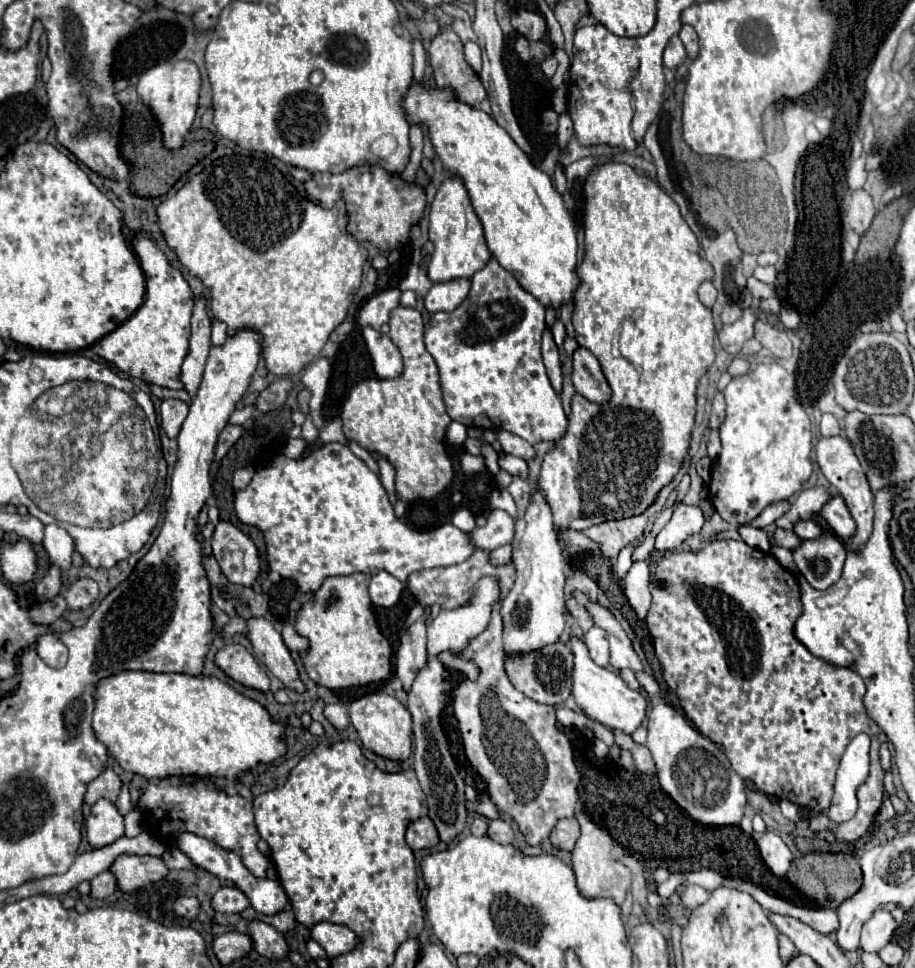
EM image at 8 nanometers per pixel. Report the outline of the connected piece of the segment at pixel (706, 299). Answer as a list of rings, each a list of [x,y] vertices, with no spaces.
[[[705,281],[705,283],[699,287],[699,301],[701,301],[703,305],[711,307],[711,305],[715,303],[715,299],[717,299],[717,289],[713,287],[711,281]]]

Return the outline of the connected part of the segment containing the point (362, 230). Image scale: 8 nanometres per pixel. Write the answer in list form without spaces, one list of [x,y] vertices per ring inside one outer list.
[[[359,165],[359,167],[351,167],[343,173],[315,173],[311,181],[305,183],[305,191],[307,195],[317,201],[321,207],[331,207],[335,205],[337,199],[345,199],[347,203],[347,213],[349,213],[349,231],[363,243],[369,241],[373,243],[377,249],[387,251],[397,247],[399,243],[407,243],[409,241],[409,231],[411,227],[421,219],[423,209],[425,209],[425,173],[419,171],[413,183],[403,183],[399,179],[399,175],[391,175],[381,167],[375,165]]]

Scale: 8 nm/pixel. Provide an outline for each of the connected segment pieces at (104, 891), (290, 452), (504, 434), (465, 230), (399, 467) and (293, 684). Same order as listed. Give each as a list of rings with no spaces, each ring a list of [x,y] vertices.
[[[103,871],[99,873],[95,879],[91,879],[91,899],[107,899],[113,891],[117,889],[115,877],[111,875],[111,871]]]
[[[289,439],[285,449],[283,449],[283,455],[289,457],[289,459],[299,459],[303,449],[305,449],[305,441],[303,439]]]
[[[499,431],[497,435],[497,441],[501,443],[503,451],[509,453],[509,455],[515,455],[515,457],[521,457],[525,461],[531,461],[535,457],[535,449],[529,441],[521,439],[519,435],[513,435],[509,431]]]
[[[447,177],[431,203],[429,239],[435,245],[435,251],[427,267],[427,275],[433,283],[451,281],[455,277],[471,277],[475,271],[483,269],[485,263],[491,259],[491,253],[483,237],[483,225],[475,215],[465,183],[459,177]]]
[[[397,307],[391,313],[389,319],[389,337],[391,341],[399,347],[403,355],[403,373],[395,379],[367,379],[361,381],[353,387],[349,399],[343,405],[341,411],[341,421],[343,421],[343,433],[347,441],[359,443],[369,455],[379,461],[385,459],[393,465],[395,469],[395,487],[397,495],[401,497],[403,503],[413,503],[417,499],[433,499],[437,497],[453,479],[453,465],[447,457],[445,451],[445,433],[451,423],[451,417],[445,411],[443,403],[443,391],[439,383],[439,369],[435,361],[431,359],[429,351],[425,349],[425,325],[423,317],[417,309],[407,309],[407,307]]]
[[[249,619],[247,621],[247,637],[253,645],[255,657],[265,663],[265,667],[283,681],[287,689],[293,689],[297,693],[305,693],[307,685],[299,679],[297,665],[285,647],[281,635],[275,631],[275,627],[267,619]]]

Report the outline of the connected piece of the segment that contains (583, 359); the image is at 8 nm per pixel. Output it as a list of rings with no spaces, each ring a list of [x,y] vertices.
[[[579,347],[573,355],[573,381],[577,393],[591,403],[601,405],[611,399],[611,387],[599,367],[599,361],[583,347]]]

